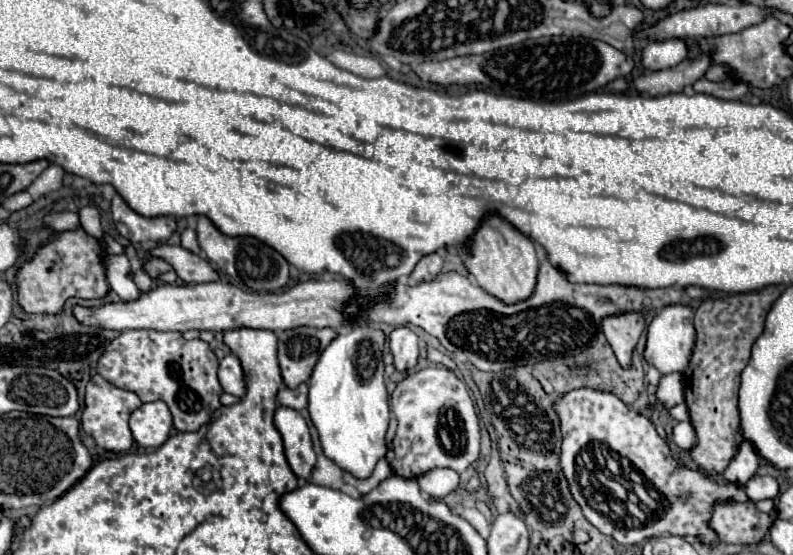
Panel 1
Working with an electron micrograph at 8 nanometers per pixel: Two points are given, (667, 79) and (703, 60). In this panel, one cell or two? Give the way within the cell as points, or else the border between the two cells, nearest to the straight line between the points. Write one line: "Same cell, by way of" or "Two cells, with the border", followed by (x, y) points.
Same cell, by way of (687, 80)

